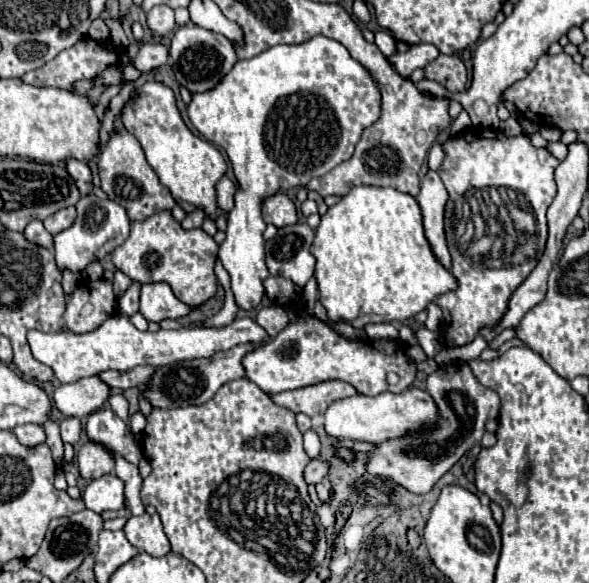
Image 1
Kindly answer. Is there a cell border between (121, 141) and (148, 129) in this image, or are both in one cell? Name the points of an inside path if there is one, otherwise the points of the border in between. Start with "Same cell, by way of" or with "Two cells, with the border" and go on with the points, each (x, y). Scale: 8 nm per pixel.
Two cells, with the border (126, 129), (140, 142), (148, 164), (152, 166), (154, 172), (158, 175), (160, 182), (170, 190), (177, 203)

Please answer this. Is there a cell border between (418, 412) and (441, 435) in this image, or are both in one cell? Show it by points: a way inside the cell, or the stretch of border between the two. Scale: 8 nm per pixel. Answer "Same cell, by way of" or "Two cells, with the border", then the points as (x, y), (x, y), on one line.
Two cells, with the border (389, 439), (404, 437), (407, 434), (418, 434), (418, 432), (424, 432), (437, 425), (439, 418), (438, 409), (429, 391), (426, 390)

